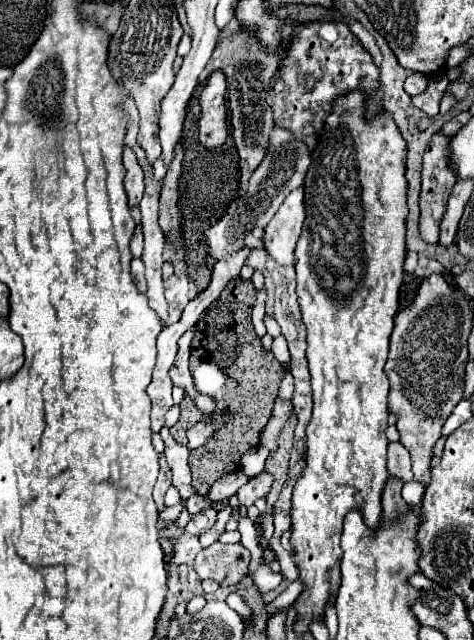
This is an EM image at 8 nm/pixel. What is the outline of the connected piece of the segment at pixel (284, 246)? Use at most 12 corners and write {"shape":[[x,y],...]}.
{"shape":[[304,190],[286,196],[262,236],[280,264],[296,264]]}

